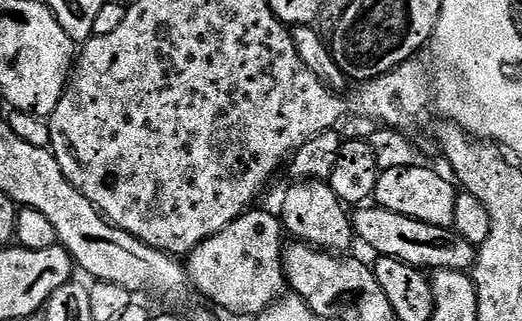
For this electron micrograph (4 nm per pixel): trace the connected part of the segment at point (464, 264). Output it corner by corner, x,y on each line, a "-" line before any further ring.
377,205
359,206
353,212
352,222
355,236
359,240
363,239
374,250
375,256
387,255
413,267
429,269
431,272
469,272
478,257
476,244
460,237
460,233
453,227
428,225
424,221
416,221
412,217
404,217
400,213
392,213

